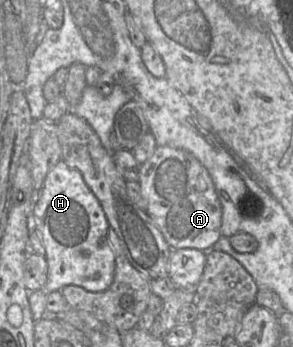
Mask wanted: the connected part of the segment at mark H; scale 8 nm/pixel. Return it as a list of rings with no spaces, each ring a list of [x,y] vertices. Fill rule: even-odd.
[[[62,159],[48,172],[31,215],[32,227],[39,232],[45,247],[48,265],[47,282],[43,288],[29,292],[28,301],[35,321],[47,318],[46,300],[49,293],[64,286],[76,285],[90,292],[108,289],[114,279],[115,255],[108,241],[110,225],[105,212],[82,174]]]

